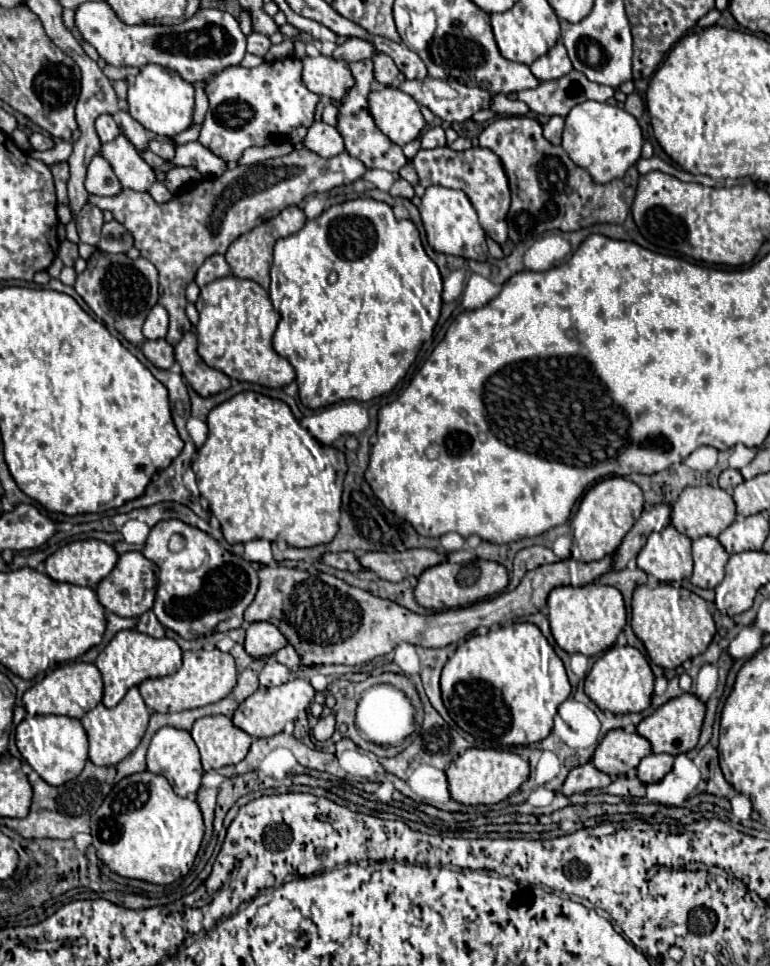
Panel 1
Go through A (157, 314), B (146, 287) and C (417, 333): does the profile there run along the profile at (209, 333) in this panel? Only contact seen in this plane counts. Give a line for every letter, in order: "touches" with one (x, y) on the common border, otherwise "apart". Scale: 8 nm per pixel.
A: apart
B: apart
C: touches (273, 335)

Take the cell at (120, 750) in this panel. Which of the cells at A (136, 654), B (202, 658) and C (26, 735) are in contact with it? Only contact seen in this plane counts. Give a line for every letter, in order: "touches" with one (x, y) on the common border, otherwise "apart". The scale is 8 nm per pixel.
A: touches (119, 701)
B: touches (143, 700)
C: touches (87, 738)

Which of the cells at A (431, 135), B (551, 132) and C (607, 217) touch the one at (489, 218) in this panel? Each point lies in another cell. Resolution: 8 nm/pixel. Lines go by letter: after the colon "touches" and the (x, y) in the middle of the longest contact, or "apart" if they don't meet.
A: touches (434, 148)
B: apart
C: touches (506, 179)

